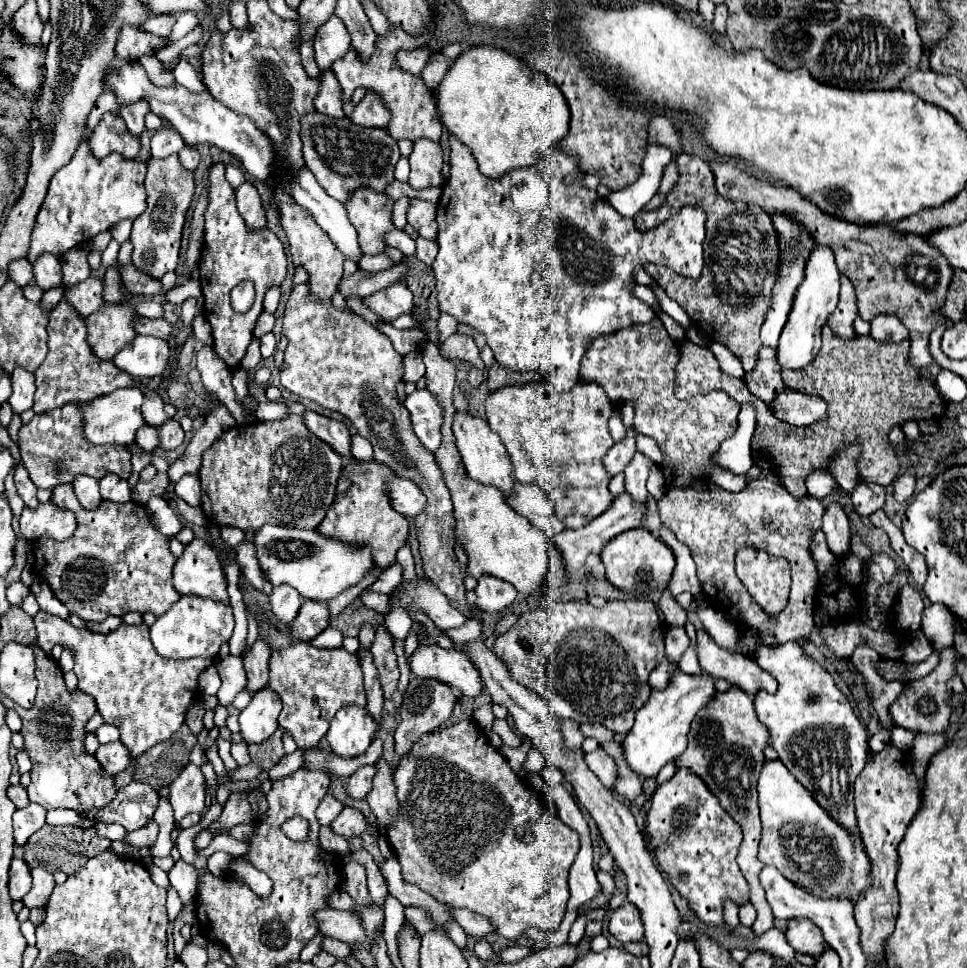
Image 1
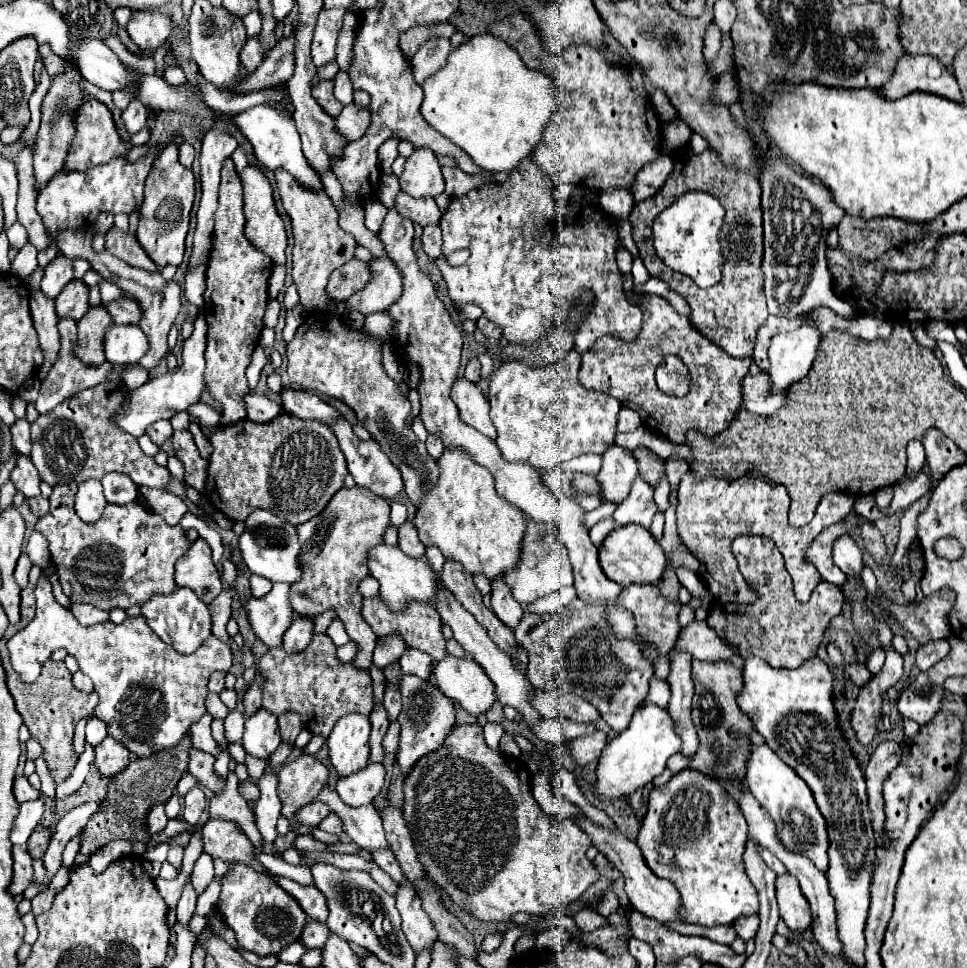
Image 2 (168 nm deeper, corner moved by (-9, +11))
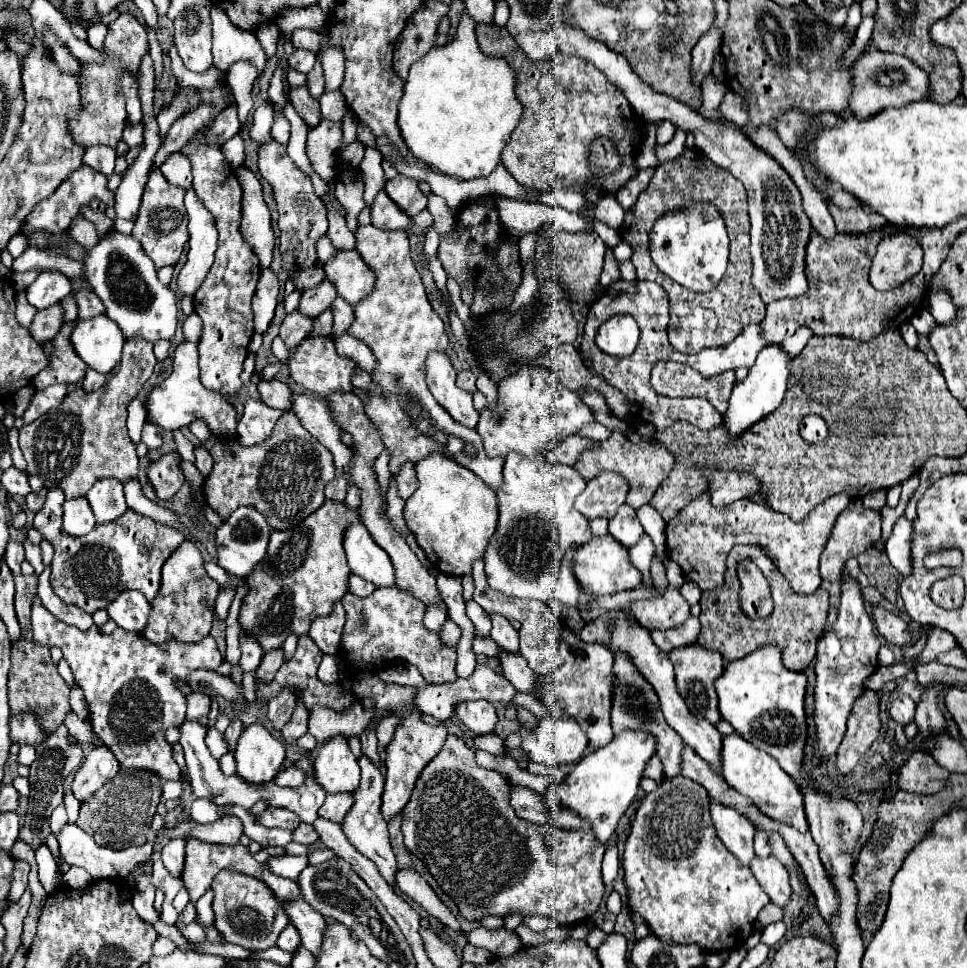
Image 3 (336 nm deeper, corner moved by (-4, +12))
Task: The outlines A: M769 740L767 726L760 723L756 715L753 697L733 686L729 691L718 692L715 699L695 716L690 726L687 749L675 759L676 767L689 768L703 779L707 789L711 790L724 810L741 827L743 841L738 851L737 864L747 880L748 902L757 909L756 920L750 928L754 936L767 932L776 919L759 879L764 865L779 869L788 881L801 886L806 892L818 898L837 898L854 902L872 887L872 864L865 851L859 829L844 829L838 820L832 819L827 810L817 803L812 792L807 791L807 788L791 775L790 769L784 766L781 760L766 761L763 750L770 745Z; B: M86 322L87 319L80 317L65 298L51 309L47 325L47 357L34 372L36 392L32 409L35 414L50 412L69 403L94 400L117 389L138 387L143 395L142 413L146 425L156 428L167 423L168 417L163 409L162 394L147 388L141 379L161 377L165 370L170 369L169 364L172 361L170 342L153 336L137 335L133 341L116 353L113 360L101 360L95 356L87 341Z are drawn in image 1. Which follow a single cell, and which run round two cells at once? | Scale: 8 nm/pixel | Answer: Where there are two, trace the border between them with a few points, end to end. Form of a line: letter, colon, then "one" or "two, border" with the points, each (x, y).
A: two, border (766, 761), (762, 765), (755, 785), (761, 822), (757, 856), (763, 865)
B: two, border (113, 360), (120, 369), (140, 379)

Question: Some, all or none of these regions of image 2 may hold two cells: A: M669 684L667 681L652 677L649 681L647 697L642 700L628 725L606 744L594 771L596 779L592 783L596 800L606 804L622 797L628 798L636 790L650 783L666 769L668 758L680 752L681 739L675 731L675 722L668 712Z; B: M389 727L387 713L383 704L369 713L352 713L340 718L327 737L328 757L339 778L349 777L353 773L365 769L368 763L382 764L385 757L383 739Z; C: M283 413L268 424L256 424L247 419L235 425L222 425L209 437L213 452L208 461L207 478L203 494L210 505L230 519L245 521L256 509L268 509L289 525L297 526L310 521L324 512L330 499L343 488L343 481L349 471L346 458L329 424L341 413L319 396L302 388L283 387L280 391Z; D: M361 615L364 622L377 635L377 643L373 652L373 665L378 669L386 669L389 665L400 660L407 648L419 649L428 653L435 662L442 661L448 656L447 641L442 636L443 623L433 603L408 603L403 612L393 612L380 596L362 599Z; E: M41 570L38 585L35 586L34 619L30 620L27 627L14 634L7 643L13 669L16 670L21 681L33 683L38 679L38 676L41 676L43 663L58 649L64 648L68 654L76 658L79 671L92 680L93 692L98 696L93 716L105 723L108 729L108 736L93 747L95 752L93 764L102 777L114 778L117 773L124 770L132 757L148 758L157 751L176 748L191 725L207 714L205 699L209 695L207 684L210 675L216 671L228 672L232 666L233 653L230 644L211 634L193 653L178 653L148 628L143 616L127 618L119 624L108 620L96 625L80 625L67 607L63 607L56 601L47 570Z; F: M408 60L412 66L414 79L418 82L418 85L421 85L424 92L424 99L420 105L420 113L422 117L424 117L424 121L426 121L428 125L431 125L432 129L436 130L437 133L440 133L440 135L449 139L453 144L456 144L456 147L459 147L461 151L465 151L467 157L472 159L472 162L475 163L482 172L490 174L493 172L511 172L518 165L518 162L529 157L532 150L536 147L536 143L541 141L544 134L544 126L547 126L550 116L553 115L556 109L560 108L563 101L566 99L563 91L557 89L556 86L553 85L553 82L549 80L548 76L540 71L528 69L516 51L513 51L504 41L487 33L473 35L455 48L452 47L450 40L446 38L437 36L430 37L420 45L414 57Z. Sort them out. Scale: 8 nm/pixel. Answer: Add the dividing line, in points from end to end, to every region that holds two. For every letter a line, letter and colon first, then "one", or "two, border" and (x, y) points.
A: two, border (639, 708), (648, 703), (658, 704), (666, 708)
B: two, border (369, 716), (370, 731), (367, 738), (369, 761)
C: two, border (283, 412), (301, 418), (315, 418), (328, 424)
D: two, border (377, 638), (388, 634), (397, 634), (407, 647)
E: two, border (108, 736), (115, 738), (132, 756)
F: two, border (453, 48), (447, 55), (445, 65), (433, 72), (421, 85)

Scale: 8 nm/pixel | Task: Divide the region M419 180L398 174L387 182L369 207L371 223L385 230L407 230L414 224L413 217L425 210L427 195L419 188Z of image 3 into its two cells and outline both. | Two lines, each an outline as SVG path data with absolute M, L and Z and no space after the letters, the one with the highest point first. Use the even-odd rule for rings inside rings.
M398 174L396 178L387 182L384 190L408 216L414 217L421 210L425 210L428 205L427 195L423 194L419 183L420 181L413 177Z
M380 190L369 207L371 223L385 230L407 230L414 224L413 217L408 216L395 201L391 200L385 190Z

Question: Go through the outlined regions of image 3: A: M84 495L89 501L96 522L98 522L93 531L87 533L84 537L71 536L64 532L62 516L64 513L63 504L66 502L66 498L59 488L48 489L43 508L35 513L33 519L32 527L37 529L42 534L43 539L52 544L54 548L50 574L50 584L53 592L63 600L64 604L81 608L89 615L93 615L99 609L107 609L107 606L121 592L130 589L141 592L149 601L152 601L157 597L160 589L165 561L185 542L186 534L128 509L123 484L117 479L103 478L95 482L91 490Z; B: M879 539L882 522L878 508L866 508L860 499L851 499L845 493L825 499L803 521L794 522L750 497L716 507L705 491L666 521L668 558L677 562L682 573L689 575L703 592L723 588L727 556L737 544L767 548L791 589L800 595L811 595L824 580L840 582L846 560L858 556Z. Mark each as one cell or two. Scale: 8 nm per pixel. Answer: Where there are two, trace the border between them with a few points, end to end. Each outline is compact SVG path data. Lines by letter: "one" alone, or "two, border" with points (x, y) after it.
A: two, border (128, 509), (116, 519), (98, 523)
B: two, border (852, 499), (836, 518), (824, 543), (824, 547), (819, 554), (818, 567), (822, 580)

